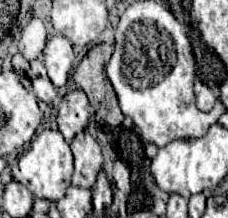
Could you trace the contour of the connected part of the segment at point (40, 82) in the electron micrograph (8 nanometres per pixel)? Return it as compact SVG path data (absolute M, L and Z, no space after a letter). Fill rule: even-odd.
M37 75L35 81L33 81L33 87L35 87L35 93L37 93L37 89L39 89L39 93L45 93L45 95L47 95L47 97L45 97L45 103L51 103L51 101L57 97L57 89L51 85L49 77ZM49 99L51 99L51 101L49 101Z

